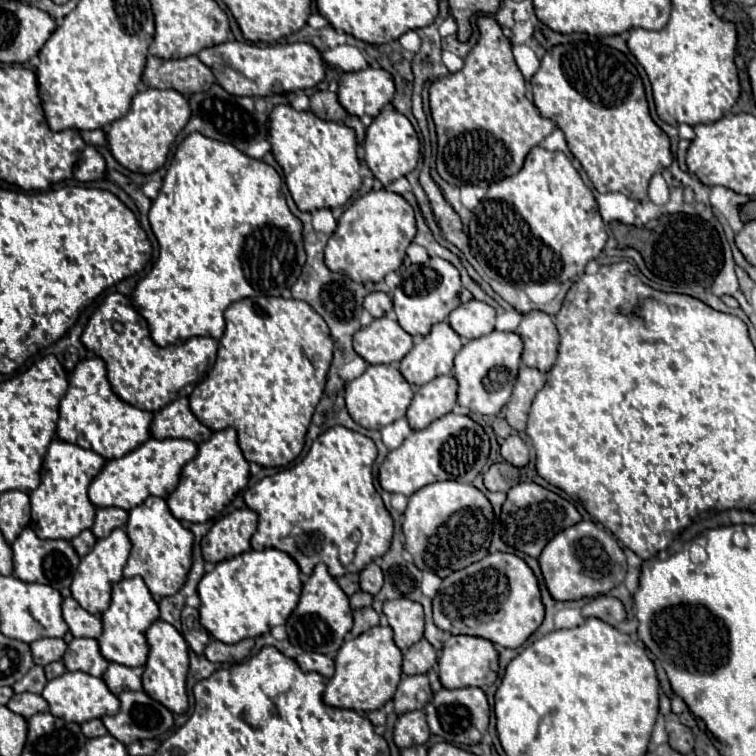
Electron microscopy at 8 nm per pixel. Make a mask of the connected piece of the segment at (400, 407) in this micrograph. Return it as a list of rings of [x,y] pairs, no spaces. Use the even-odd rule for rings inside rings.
[[[380,364],[380,366],[368,366],[362,376],[348,382],[344,398],[346,398],[346,410],[356,424],[370,430],[380,430],[382,426],[392,424],[394,420],[406,416],[406,410],[412,400],[412,388],[396,366]]]

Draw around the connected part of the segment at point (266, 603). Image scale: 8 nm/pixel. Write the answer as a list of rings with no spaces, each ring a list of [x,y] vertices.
[[[266,548],[260,552],[248,550],[230,560],[218,562],[212,572],[202,576],[202,580],[198,584],[200,622],[210,632],[210,636],[214,636],[216,640],[220,640],[224,644],[236,644],[244,638],[256,638],[256,636],[262,636],[264,632],[268,632],[270,628],[286,622],[286,618],[298,604],[300,590],[302,590],[300,568],[288,554],[284,554],[276,548]]]

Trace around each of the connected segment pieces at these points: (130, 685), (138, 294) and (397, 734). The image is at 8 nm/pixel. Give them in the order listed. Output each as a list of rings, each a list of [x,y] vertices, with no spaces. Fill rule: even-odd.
[[[112,662],[102,678],[104,678],[106,686],[110,688],[110,692],[114,696],[118,696],[124,690],[142,690],[142,682],[140,682],[142,672],[144,670],[140,666],[138,668],[128,668],[128,666]]]
[[[190,134],[176,148],[162,180],[158,196],[148,212],[160,254],[154,268],[142,278],[132,294],[134,308],[146,318],[150,336],[158,346],[182,344],[194,336],[220,338],[224,332],[224,310],[248,296],[290,298],[290,286],[306,262],[302,246],[302,222],[292,216],[282,194],[280,174],[262,160],[242,154],[226,142]]]
[[[414,710],[398,716],[394,726],[394,742],[398,748],[426,744],[428,736],[430,736],[430,730],[422,710]]]

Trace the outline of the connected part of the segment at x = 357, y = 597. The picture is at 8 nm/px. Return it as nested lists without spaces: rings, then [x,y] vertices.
[[[356,592],[356,594],[352,594],[350,596],[350,606],[356,610],[356,608],[366,608],[366,606],[370,606],[372,604],[372,596],[370,594],[366,594],[366,592]]]

